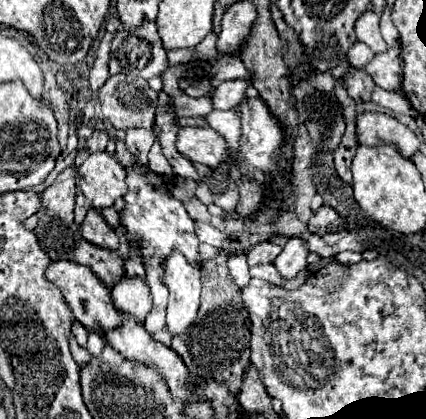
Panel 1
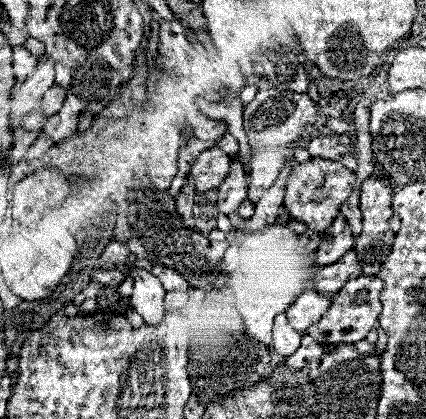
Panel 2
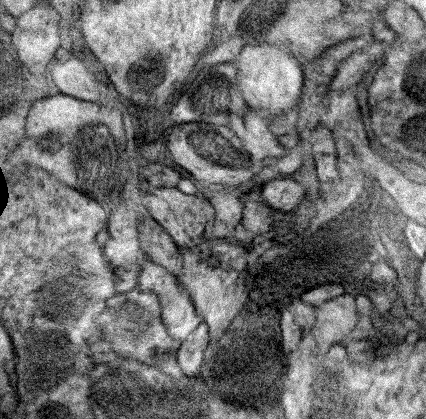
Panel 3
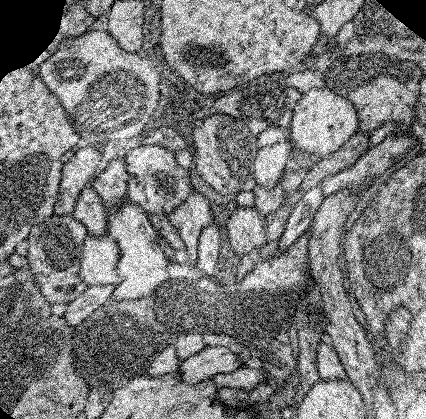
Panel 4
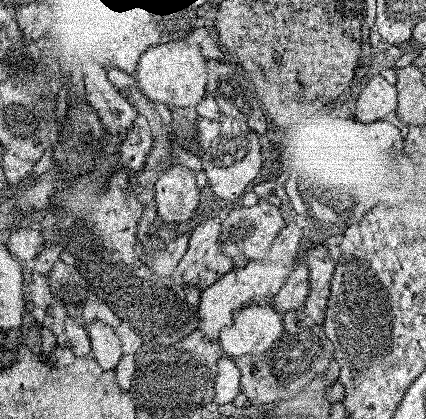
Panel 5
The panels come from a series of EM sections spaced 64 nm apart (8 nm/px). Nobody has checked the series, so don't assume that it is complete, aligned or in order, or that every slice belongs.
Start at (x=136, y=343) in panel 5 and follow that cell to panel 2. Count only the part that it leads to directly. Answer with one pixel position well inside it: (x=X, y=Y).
(x=175, y=301)

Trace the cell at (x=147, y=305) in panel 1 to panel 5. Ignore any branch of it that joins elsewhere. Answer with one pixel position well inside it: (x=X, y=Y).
(x=253, y=329)

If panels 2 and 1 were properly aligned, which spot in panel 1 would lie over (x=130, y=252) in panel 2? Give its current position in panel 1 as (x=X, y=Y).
(x=304, y=222)

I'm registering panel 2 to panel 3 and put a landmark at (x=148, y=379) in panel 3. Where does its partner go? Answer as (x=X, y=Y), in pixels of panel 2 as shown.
(x=327, y=365)

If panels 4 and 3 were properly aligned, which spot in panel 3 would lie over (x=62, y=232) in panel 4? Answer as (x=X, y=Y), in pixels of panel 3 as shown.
(x=131, y=307)

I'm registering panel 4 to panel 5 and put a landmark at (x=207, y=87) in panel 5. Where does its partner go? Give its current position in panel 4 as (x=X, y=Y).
(x=287, y=116)

